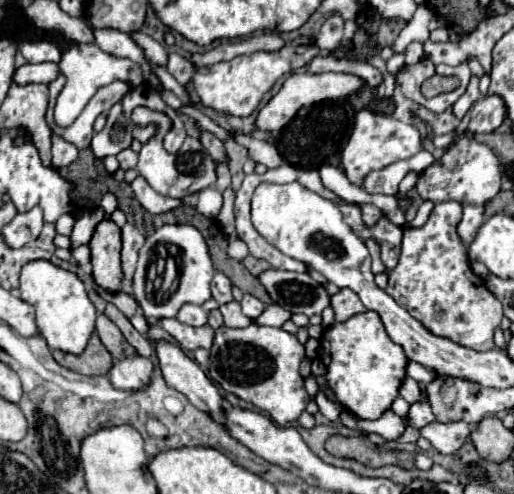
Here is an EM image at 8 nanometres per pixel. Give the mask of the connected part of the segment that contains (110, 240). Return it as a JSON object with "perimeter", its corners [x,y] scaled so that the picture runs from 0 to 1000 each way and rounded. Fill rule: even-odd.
{"perimeter":[[[202,441],[171,490],[179,506],[179,559],[183,571],[214,595],[226,595],[237,579],[237,538],[233,538],[233,462]]]}

